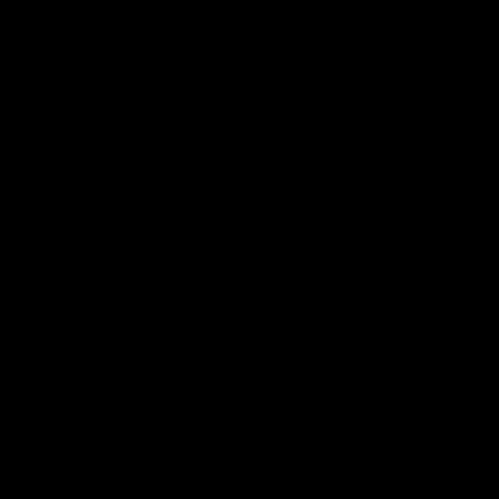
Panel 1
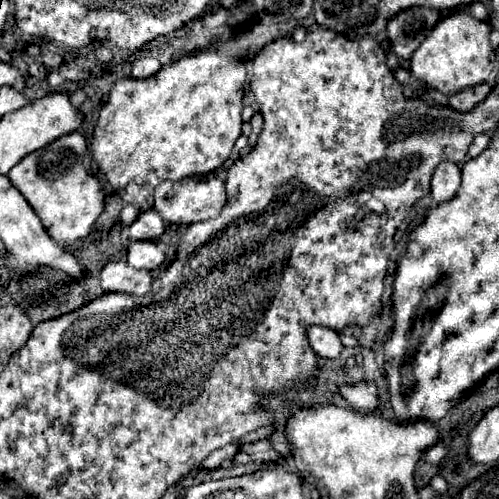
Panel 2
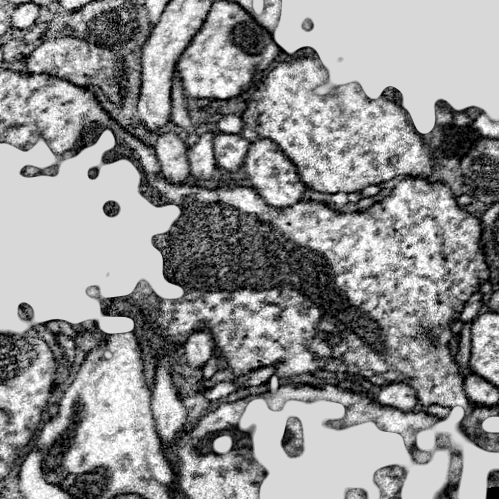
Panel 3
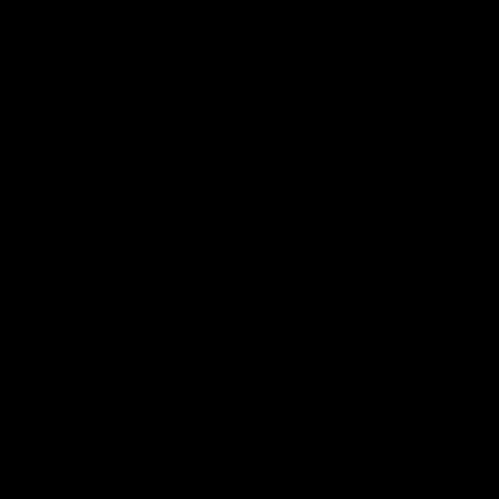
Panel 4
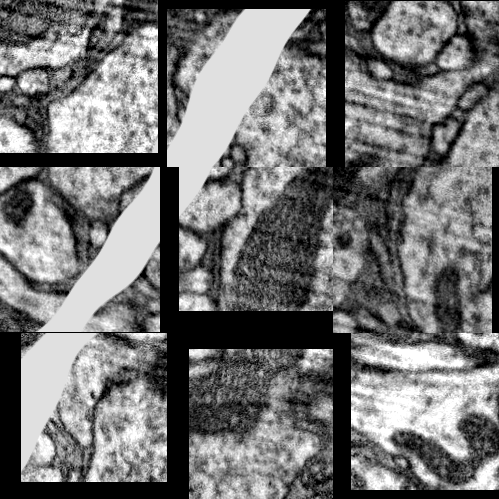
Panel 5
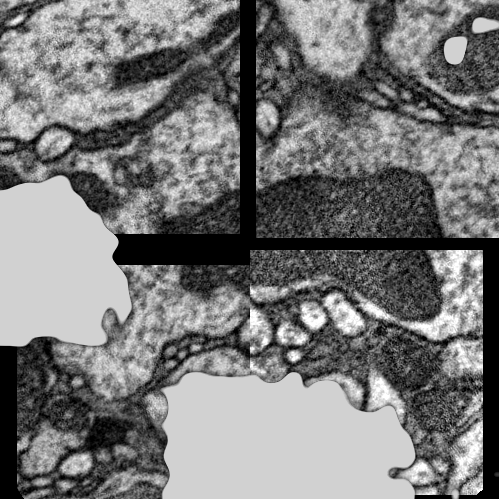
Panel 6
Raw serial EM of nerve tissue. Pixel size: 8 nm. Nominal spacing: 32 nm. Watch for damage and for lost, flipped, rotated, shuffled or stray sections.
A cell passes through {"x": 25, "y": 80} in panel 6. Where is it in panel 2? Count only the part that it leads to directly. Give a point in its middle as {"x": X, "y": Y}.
{"x": 471, "y": 279}

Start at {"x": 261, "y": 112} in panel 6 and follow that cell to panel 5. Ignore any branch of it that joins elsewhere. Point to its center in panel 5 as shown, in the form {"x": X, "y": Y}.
{"x": 338, "y": 323}

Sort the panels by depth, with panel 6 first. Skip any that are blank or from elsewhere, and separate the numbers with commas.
6, 2, 3, 5

